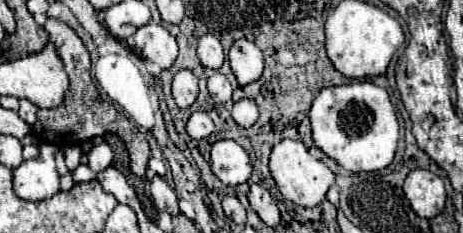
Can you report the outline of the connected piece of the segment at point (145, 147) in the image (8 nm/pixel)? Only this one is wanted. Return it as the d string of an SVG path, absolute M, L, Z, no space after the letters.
M49 17L45 23L45 29L49 33L49 39L55 43L57 53L61 57L61 61L65 63L65 71L69 73L69 91L65 95L65 103L63 107L55 107L55 109L39 109L37 113L37 121L33 125L33 133L45 141L49 141L51 145L57 147L69 147L71 143L81 143L87 141L87 135L105 135L105 133L115 133L123 139L129 157L131 157L131 171L139 177L145 175L147 169L147 159L149 159L149 143L145 139L145 135L137 129L135 123L131 123L121 111L115 109L113 103L107 101L107 105L101 103L101 95L91 79L91 55L83 43L83 39L61 19L53 19Z

